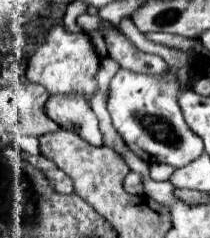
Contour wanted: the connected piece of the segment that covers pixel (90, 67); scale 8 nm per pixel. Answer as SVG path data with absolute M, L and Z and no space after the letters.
M58 23L58 25L50 27L44 43L28 59L26 77L30 83L46 87L50 95L84 93L84 97L90 101L98 89L98 81L96 81L98 67L100 67L100 57L94 49L90 37L84 33L70 33L70 31L66 31L64 23Z

